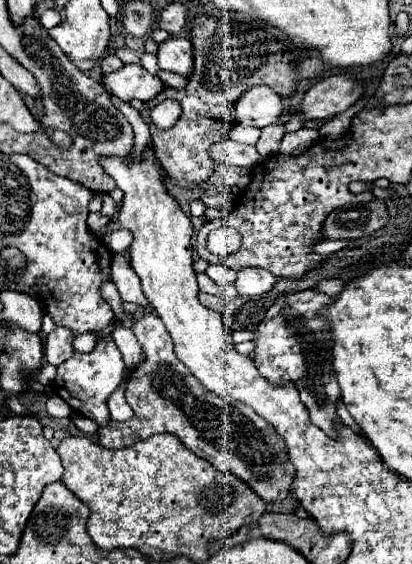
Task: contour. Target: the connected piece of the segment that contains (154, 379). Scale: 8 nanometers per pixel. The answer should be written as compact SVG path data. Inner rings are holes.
M155 311L143 313L143 317L133 323L133 333L143 349L143 361L129 371L125 389L125 399L135 415L131 421L109 421L105 427L99 427L99 445L117 449L133 445L135 441L147 439L155 433L171 433L195 455L249 483L265 501L285 499L295 469L289 463L285 443L273 425L269 425L251 407L205 391L193 373L177 359L173 339L169 339L165 325Z

